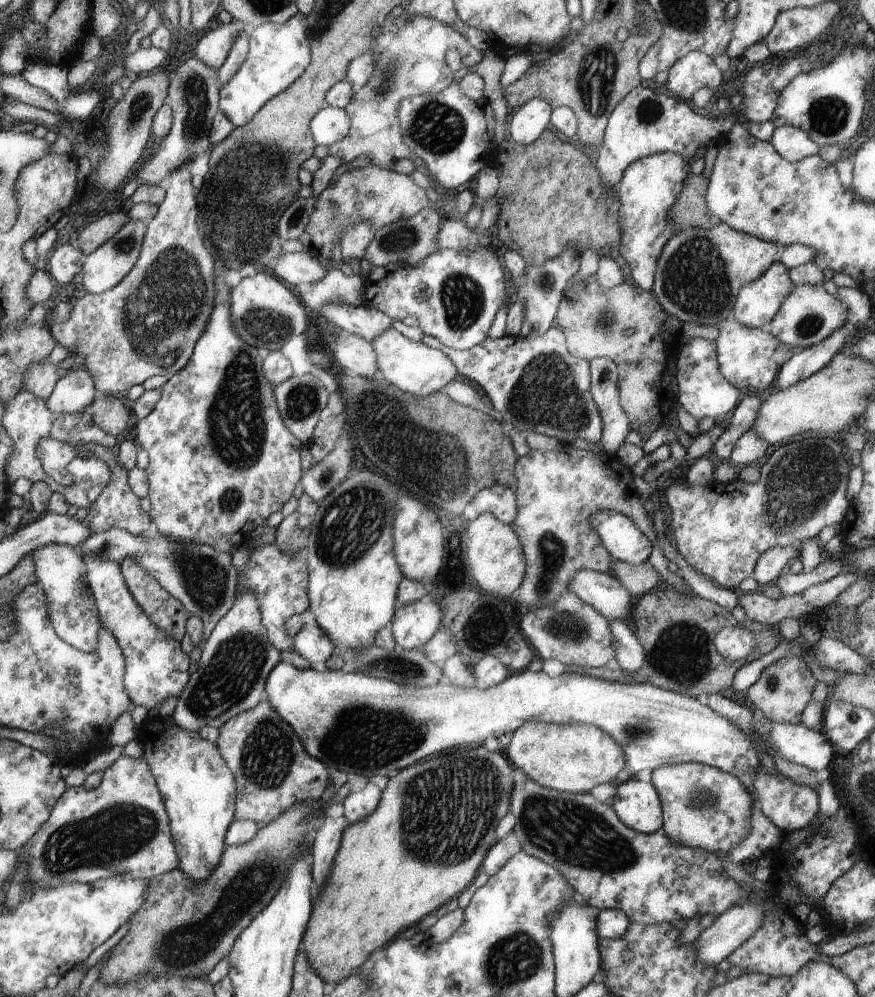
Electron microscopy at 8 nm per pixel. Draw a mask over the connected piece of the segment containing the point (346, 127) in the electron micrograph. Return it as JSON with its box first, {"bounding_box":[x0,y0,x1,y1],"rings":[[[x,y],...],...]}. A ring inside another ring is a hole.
{"bounding_box":[310,106,351,147],"rings":[[[324,106],[311,120],[310,127],[316,144],[329,147],[340,142],[349,133],[351,120],[344,109]]]}

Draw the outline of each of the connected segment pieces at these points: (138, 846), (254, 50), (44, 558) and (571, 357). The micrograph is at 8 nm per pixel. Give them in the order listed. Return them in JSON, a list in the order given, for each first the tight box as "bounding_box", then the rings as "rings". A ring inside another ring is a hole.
[{"bounding_box":[19,755,178,890],"rings":[[[121,755],[105,769],[96,788],[67,788],[55,804],[51,818],[31,836],[19,853],[19,864],[27,867],[25,890],[32,884],[36,887],[56,888],[62,883],[94,883],[98,879],[123,874],[149,879],[178,866],[164,797],[144,755],[137,758]]]},{"bounding_box":[219,13,311,127],"rings":[[[296,13],[281,25],[266,23],[250,28],[247,60],[225,85],[220,86],[219,110],[235,127],[245,125],[276,95],[286,91],[311,63],[308,20],[302,13]]]},{"bounding_box":[31,544,103,653],"rings":[[[49,544],[31,554],[35,560],[36,583],[46,593],[47,609],[55,631],[75,649],[80,649],[85,653],[98,650],[103,623],[95,609],[93,592],[82,574],[82,562],[85,560],[79,548]]]},{"bounding_box":[424,326,602,444],"rings":[[[558,326],[549,328],[537,339],[527,339],[504,335],[501,338],[490,338],[482,344],[465,351],[457,351],[444,346],[437,338],[424,335],[426,346],[441,350],[456,367],[457,374],[470,378],[484,389],[490,398],[493,408],[502,415],[502,422],[521,434],[536,433],[554,437],[561,443],[572,444],[576,438],[587,440],[592,444],[602,438],[602,414],[591,396],[591,363],[588,359],[576,357],[568,348],[568,340]]]}]

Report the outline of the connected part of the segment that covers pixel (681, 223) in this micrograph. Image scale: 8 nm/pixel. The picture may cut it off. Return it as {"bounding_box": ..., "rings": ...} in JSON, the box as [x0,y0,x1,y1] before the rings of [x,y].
{"bounding_box":[673,173,717,230],"rings":[[[703,173],[689,176],[673,209],[673,221],[677,230],[686,227],[710,228],[717,222],[707,204],[709,178]]]}

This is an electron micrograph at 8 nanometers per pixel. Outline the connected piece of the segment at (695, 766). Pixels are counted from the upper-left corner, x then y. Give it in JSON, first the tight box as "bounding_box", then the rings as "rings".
{"bounding_box":[651,763,753,856],"rings":[[[680,763],[655,768],[651,783],[662,798],[663,831],[674,844],[719,856],[729,854],[752,830],[753,794],[732,773],[702,763]]]}

